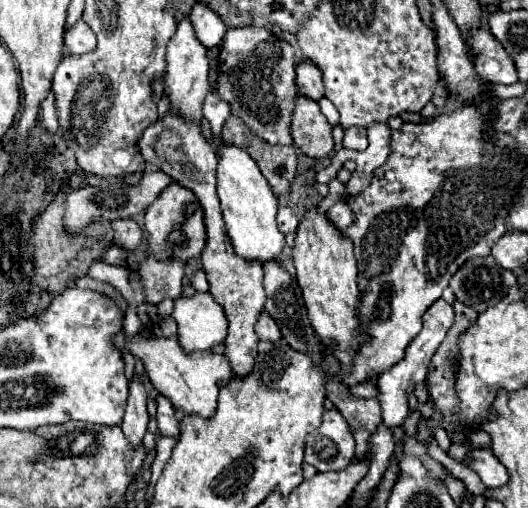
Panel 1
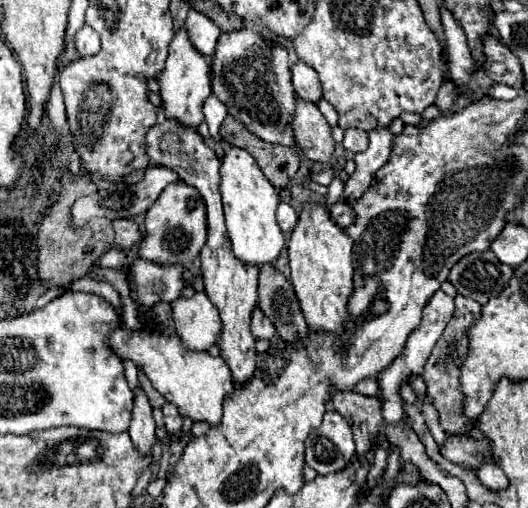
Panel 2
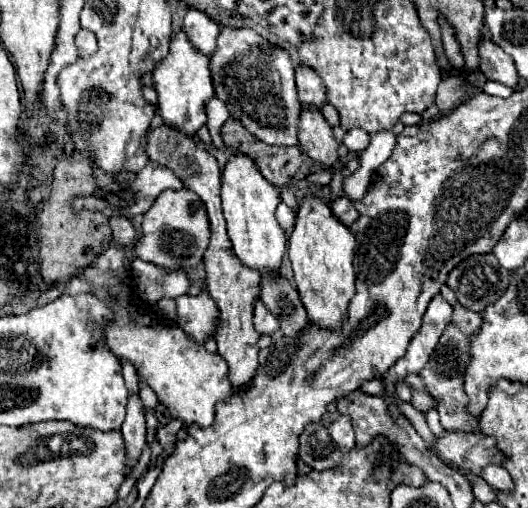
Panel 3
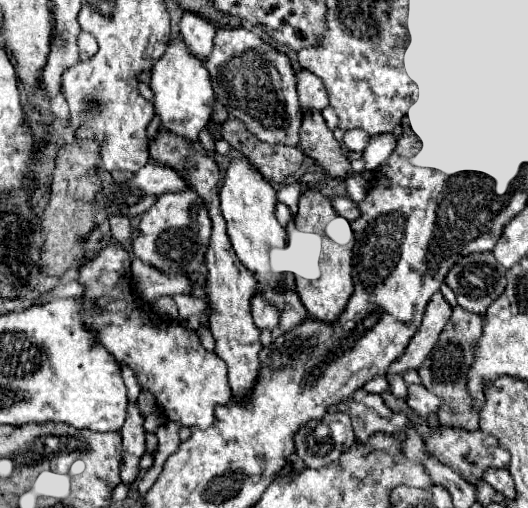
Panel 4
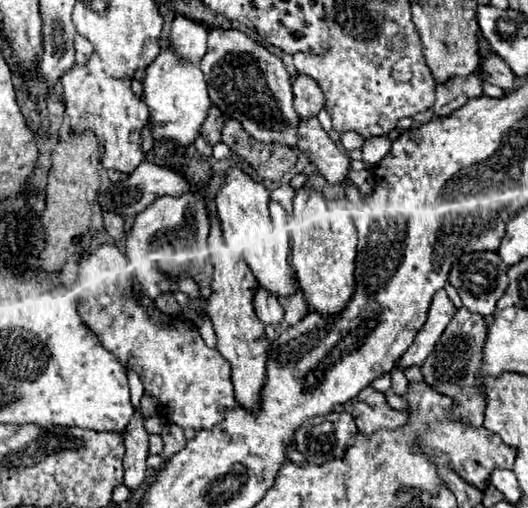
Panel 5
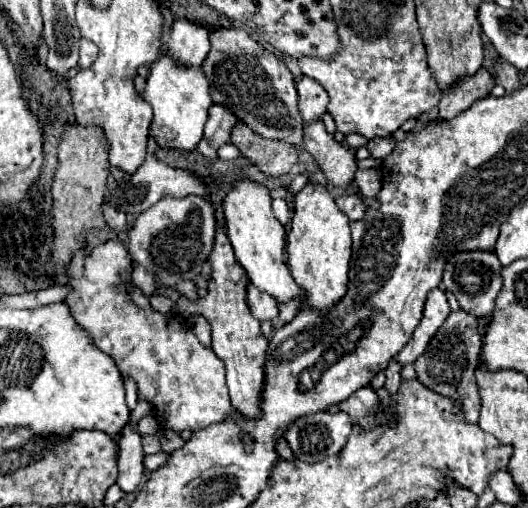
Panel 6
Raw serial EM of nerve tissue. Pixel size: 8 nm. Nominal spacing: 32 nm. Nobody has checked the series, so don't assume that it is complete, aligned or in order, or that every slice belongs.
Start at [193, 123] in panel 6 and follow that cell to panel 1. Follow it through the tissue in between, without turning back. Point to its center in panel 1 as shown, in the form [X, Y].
[187, 81]

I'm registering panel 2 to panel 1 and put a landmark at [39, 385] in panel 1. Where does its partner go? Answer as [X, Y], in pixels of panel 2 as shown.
[41, 388]

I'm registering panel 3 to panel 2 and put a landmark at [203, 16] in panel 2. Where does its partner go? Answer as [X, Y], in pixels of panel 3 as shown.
[206, 11]

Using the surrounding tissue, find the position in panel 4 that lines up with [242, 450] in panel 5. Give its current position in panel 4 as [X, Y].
[238, 451]

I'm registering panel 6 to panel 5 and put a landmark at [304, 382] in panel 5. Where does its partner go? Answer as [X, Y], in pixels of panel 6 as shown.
[300, 383]

